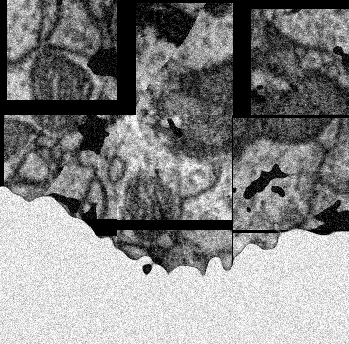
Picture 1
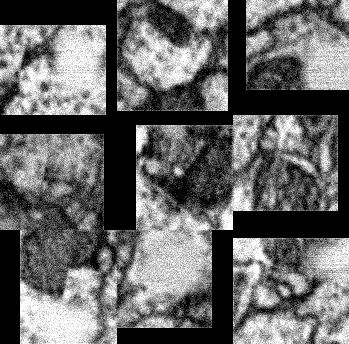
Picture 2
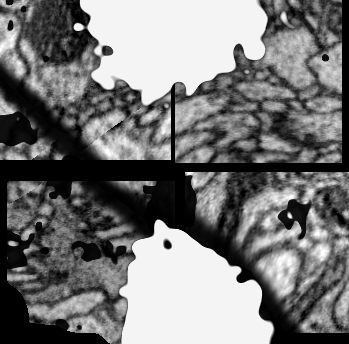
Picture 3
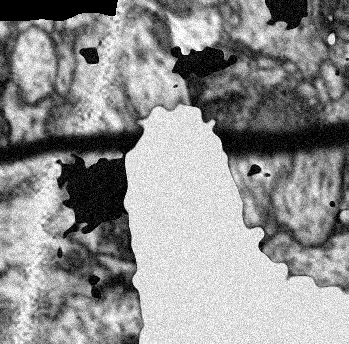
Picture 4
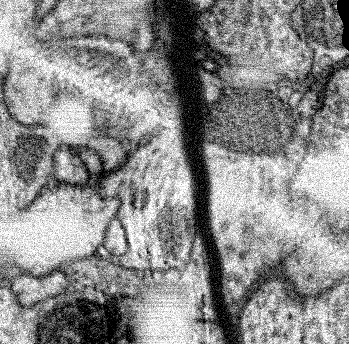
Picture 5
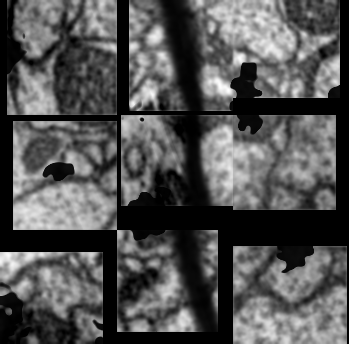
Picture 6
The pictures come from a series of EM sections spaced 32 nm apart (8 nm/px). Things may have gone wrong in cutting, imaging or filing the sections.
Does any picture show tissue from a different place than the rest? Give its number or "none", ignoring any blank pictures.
3

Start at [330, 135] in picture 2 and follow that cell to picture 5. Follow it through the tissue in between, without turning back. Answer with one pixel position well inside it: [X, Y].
[145, 38]

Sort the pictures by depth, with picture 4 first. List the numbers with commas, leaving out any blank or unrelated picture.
4, 1, 6, 5, 2

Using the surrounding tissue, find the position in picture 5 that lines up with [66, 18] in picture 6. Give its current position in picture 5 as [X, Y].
[36, 16]

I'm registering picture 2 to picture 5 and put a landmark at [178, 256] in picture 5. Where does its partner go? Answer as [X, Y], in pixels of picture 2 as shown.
[120, 255]

